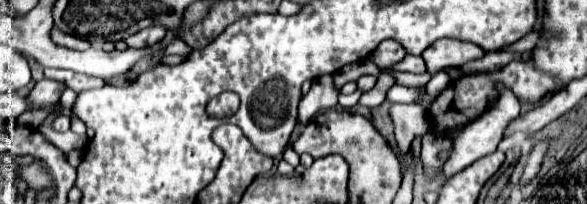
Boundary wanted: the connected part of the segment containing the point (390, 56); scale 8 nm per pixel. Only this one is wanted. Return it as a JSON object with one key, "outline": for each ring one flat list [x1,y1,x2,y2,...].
{"outline":[[386,39,386,41,382,41,382,43,378,45,378,49,376,49,370,57,372,57,372,61,374,61,380,69,386,69,386,67,402,61,402,59,406,57,406,49,404,49,398,41]]}

